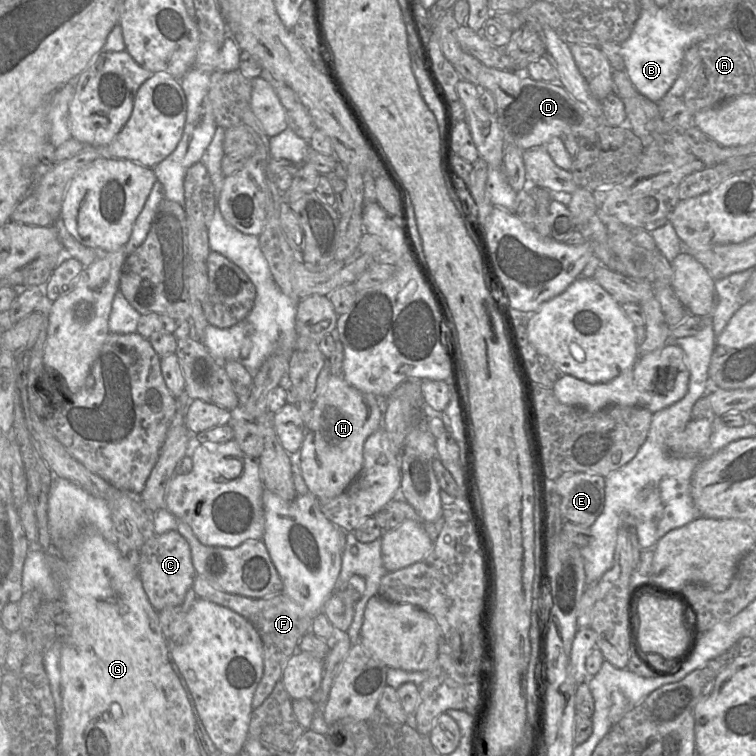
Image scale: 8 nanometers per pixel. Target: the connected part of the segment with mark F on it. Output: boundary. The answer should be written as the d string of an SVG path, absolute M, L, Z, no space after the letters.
M198 574L195 575L192 588L199 598L227 607L246 618L259 633L263 646L263 675L252 699L253 710L258 708L270 695L276 683L281 680L290 657L296 651L300 651L298 643L306 633L311 632L312 620L316 615L309 615L284 593L264 598L245 597L218 589Z

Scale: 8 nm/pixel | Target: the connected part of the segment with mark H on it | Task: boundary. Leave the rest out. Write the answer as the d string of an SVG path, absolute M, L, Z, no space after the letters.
M330 375L312 405L310 421L300 453L301 475L310 494L317 499L340 495L363 467L365 440L382 427L386 397L376 397L349 385L342 376Z

